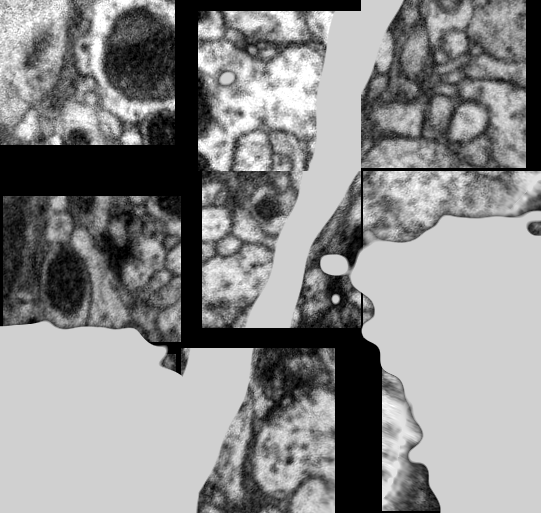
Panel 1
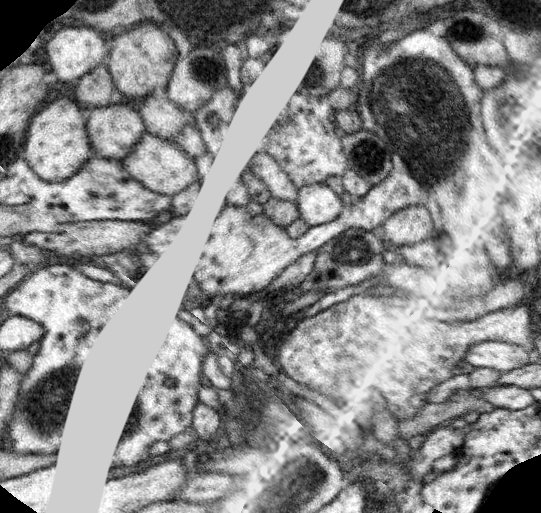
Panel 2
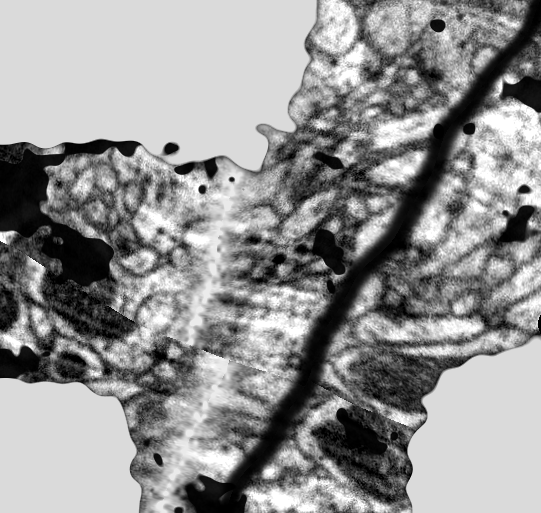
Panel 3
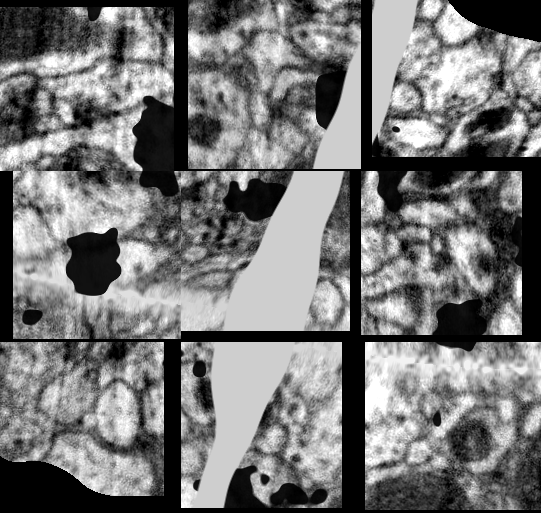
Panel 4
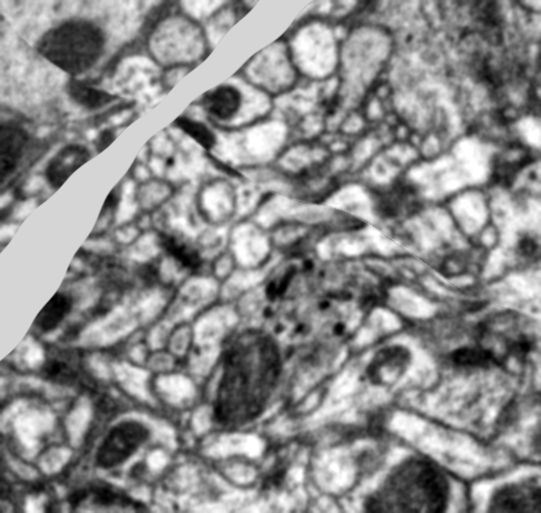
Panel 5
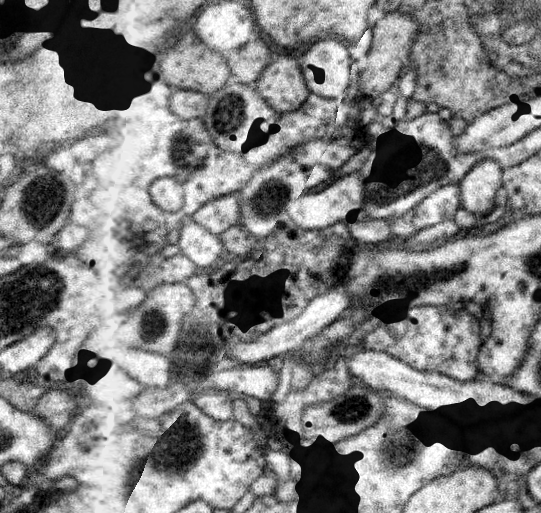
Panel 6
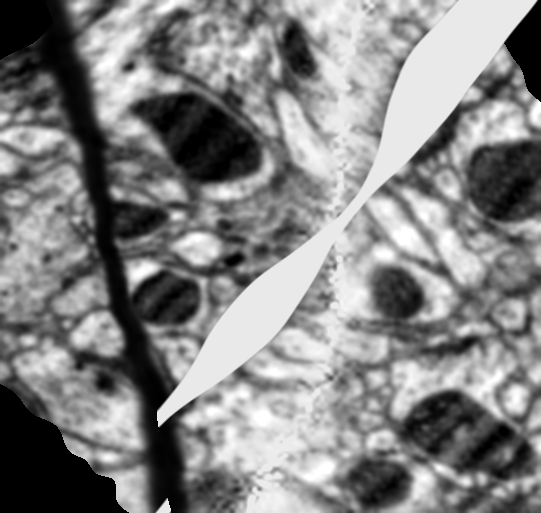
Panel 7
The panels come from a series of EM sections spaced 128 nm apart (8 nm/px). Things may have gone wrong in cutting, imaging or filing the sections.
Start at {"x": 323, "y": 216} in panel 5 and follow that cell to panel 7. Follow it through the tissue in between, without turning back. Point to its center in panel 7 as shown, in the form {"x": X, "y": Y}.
{"x": 264, "y": 364}

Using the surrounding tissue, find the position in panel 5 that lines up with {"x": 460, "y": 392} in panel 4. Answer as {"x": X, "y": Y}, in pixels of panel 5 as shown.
{"x": 128, "y": 222}

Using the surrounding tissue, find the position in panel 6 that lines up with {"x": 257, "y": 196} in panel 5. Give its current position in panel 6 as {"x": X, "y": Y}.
{"x": 215, "y": 193}

